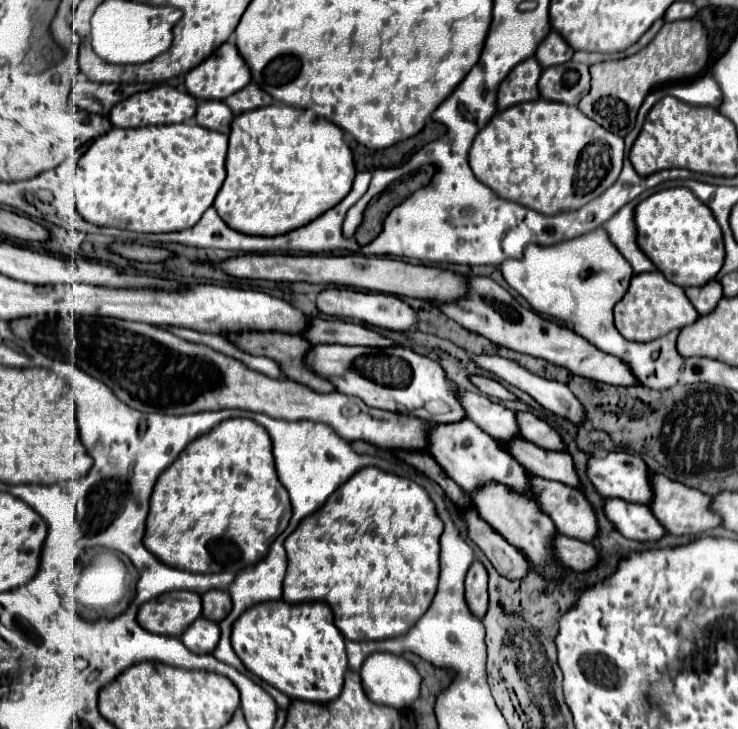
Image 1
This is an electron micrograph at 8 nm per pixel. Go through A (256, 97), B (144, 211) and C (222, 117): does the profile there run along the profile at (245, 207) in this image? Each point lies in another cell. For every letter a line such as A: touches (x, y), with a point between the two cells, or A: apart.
A: touches (249, 110)
B: touches (225, 169)
C: touches (230, 124)

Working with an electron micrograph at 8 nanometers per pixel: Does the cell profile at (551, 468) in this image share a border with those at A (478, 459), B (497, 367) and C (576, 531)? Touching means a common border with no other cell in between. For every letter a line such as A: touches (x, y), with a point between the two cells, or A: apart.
A: touches (520, 461)
B: apart
C: touches (558, 482)

